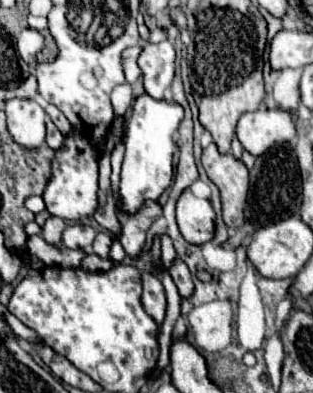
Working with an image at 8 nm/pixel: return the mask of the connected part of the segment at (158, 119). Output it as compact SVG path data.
M147 94L139 96L135 102L133 102L133 114L129 116L129 122L127 122L127 136L125 136L125 160L123 160L123 168L121 168L121 182L119 182L119 208L117 210L123 210L123 214L127 216L133 216L139 212L139 208L147 202L147 200L153 200L157 202L159 196L165 192L165 188L171 184L173 180L173 150L175 150L175 144L173 144L173 134L179 126L183 118L183 108L177 106L177 104L169 104L169 102L157 102L153 98L149 98Z

